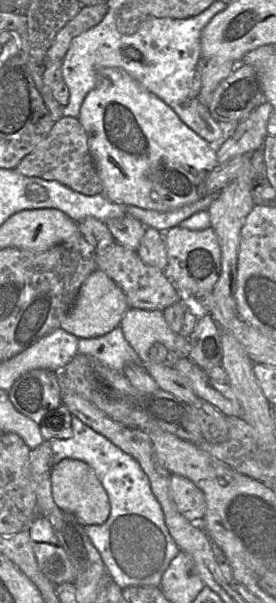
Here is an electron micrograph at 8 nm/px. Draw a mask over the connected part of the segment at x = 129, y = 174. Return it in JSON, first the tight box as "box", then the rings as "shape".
{"box":[78,68,217,211],"shape":[[[101,68],[98,83],[84,99],[78,120],[88,137],[103,193],[112,202],[171,211],[199,200],[198,187],[217,166],[216,147],[186,126],[178,115],[121,68]]]}

